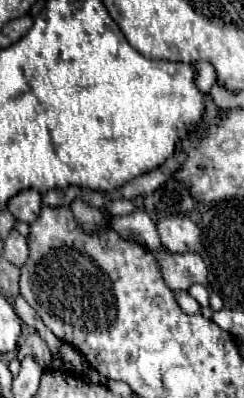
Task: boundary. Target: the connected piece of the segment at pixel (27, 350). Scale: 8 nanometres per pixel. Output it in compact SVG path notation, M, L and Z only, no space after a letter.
M35 332L31 334L17 350L17 360L21 362L25 356L33 356L41 368L49 368L51 362L53 362L53 356L51 356L51 350L47 348L47 344L41 340L41 336Z

